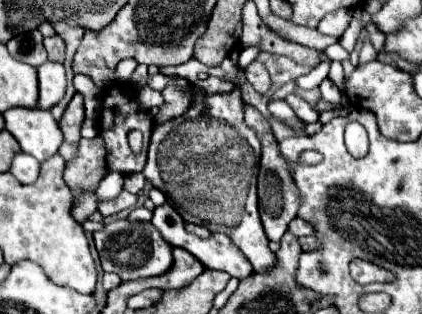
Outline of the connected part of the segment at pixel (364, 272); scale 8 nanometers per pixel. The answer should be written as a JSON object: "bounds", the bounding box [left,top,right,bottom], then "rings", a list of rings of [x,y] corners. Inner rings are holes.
{"bounds":[351,261,394,284],"rings":[[[353,261],[351,263],[351,275],[357,283],[366,284],[373,282],[391,282],[394,275],[382,267],[373,267],[373,263],[365,261]]]}

